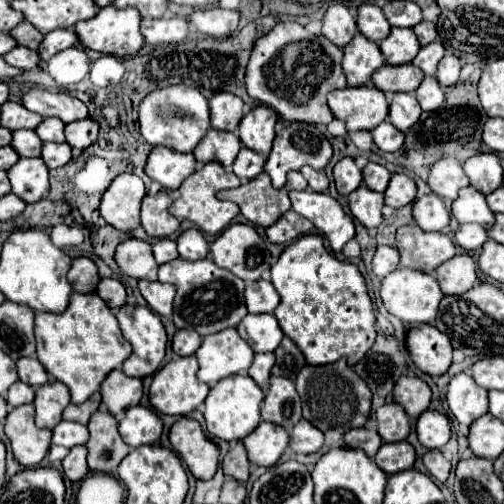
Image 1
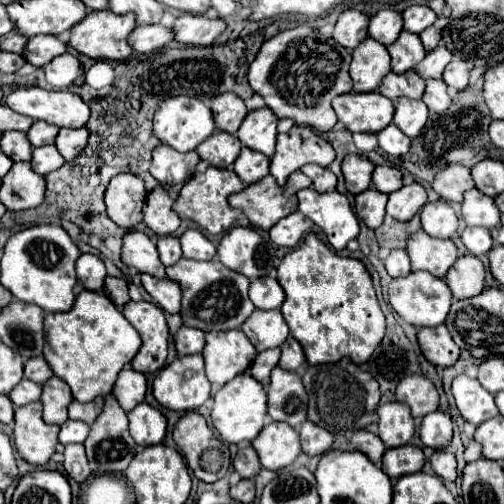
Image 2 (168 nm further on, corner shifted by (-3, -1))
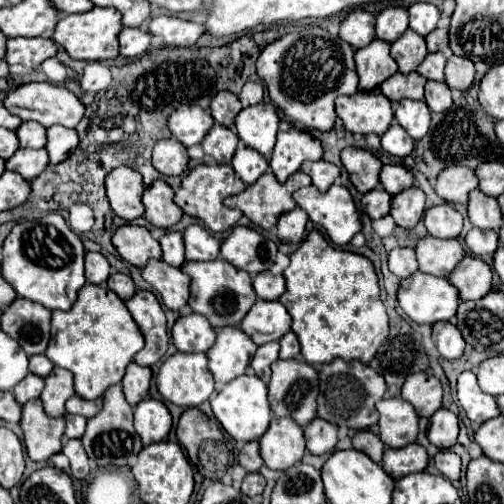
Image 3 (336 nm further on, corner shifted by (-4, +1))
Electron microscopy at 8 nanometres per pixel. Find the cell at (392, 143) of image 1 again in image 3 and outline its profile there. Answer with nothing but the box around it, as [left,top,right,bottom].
[382,121,414,157]

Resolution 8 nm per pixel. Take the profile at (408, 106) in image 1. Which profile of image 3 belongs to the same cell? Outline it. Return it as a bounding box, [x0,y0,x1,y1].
[394,101,430,141]

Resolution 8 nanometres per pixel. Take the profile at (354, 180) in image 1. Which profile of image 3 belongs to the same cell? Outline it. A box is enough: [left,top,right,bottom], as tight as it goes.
[340,147,382,193]

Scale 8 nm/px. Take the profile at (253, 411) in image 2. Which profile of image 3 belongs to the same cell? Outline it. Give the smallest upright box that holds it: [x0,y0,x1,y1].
[210,375,272,443]

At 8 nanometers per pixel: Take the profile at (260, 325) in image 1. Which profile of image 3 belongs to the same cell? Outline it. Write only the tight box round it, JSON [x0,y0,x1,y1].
[242,299,290,345]

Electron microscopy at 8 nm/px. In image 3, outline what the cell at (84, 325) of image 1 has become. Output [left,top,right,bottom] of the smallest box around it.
[46,283,144,399]

